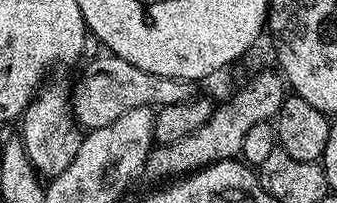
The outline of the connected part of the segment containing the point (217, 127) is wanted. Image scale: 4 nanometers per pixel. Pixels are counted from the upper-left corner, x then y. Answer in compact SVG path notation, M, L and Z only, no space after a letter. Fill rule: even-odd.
M275 68L258 72L254 79L224 103L219 102L207 123L176 143L155 146L146 160L145 176L156 179L176 179L202 169L214 162L237 158L243 149L244 138L249 128L258 122L273 120L288 96L285 78Z

